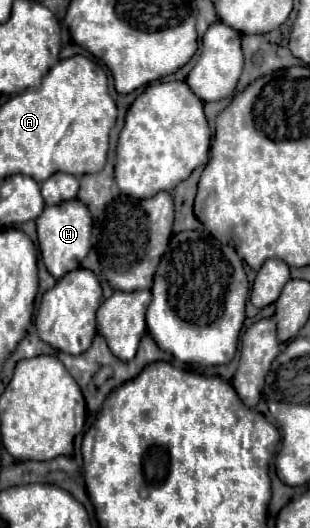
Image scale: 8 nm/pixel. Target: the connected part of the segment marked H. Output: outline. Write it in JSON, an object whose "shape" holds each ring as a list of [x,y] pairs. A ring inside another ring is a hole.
{"shape":[[[67,200],[63,204],[45,206],[41,216],[37,218],[37,236],[39,236],[39,250],[43,256],[43,262],[51,276],[61,278],[67,272],[79,268],[81,260],[87,256],[91,248],[91,214],[87,206],[79,200]]]}

